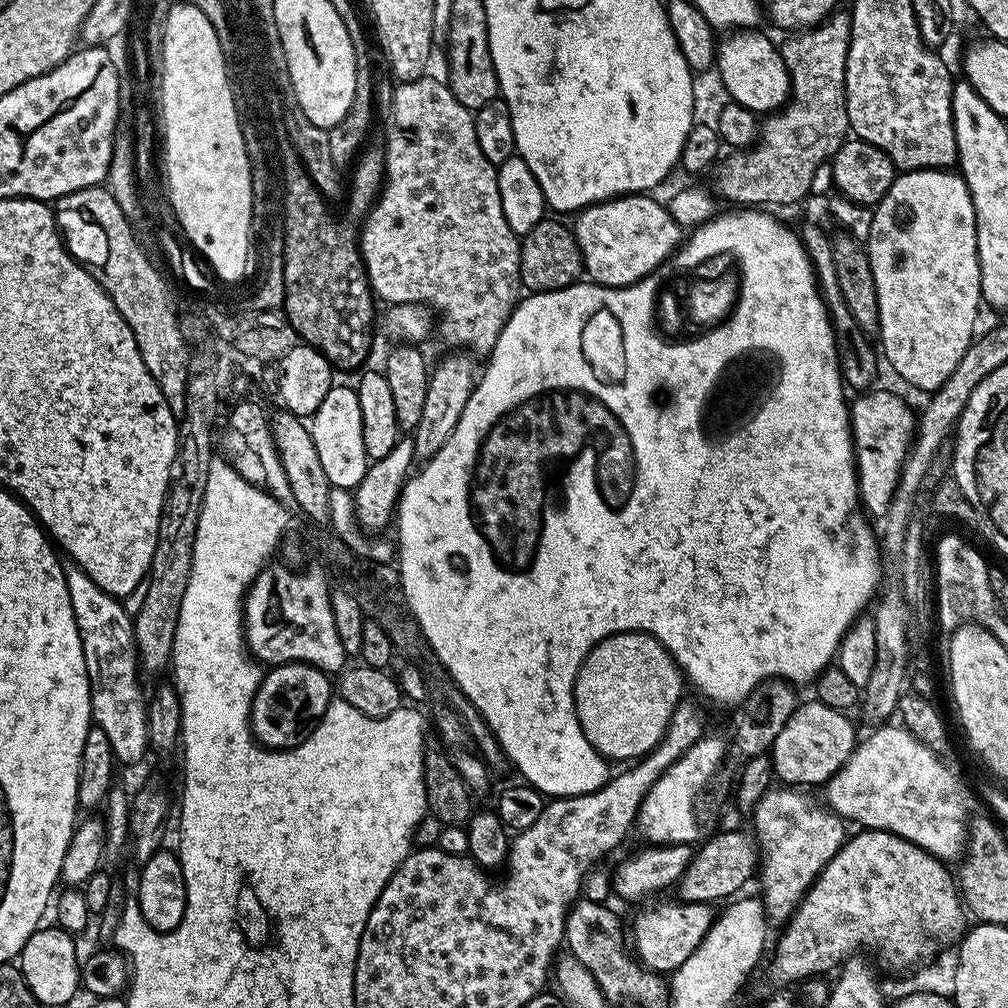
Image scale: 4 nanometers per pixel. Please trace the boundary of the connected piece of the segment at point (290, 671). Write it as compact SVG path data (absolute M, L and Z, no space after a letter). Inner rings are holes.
M286 663L271 667L257 685L251 706L252 732L257 741L276 751L300 745L313 733L332 699L327 673L312 664Z

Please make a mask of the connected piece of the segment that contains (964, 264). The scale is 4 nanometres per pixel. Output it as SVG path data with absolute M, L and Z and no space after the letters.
M911 169L899 173L873 209L866 251L878 293L878 339L883 359L906 383L931 394L945 384L972 344L978 306L983 301L976 215L963 176L949 169Z

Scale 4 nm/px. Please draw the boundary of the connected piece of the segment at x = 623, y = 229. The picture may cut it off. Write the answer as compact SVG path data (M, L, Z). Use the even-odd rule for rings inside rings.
M648 194L617 196L615 200L580 209L574 231L591 283L603 284L605 288L627 288L653 275L679 249L682 229L667 207L652 198Z

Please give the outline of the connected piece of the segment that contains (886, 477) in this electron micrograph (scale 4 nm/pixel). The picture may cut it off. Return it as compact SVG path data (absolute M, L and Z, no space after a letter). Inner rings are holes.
M869 390L857 395L850 404L852 447L856 450L856 480L860 484L860 502L869 517L888 514L892 497L900 481L900 471L916 434L917 413L892 392Z

